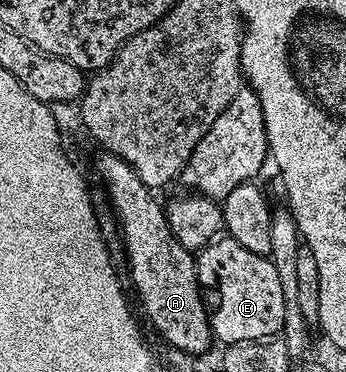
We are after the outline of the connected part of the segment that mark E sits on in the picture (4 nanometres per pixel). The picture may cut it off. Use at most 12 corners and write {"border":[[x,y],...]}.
{"border":[[221,237],[195,256],[224,345],[284,330],[271,258]]}

